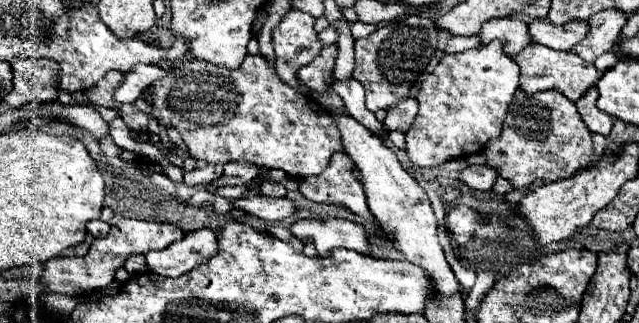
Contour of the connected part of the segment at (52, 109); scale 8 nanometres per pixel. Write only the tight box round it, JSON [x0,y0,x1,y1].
[41,103,109,139]

